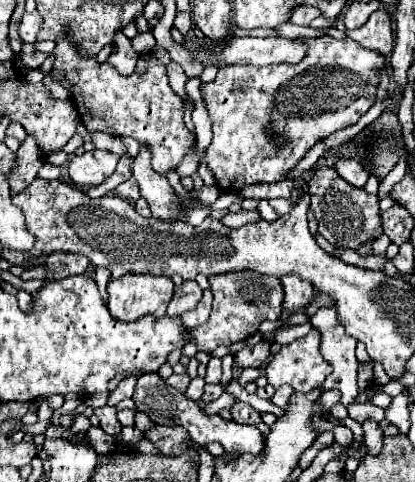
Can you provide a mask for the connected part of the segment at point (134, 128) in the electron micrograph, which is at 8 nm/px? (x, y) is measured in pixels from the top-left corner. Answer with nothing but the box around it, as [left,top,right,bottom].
[51,26,195,174]

